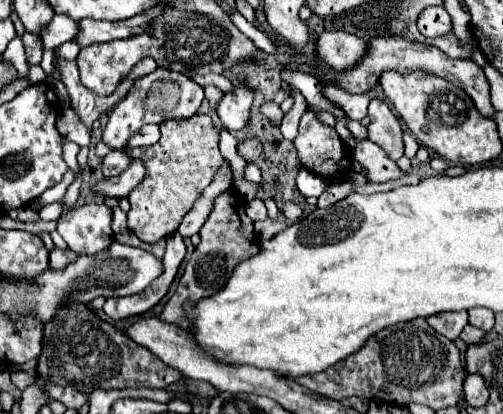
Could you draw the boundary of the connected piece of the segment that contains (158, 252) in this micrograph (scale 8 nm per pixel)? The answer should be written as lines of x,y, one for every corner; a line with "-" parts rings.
135,237
135,243
133,243
133,247
141,247
141,249
147,249
147,251
151,251
151,253
155,253
155,257
163,257
163,253
165,253
165,239
161,239
161,241
157,241
157,243
143,243
143,241
139,241
137,237

